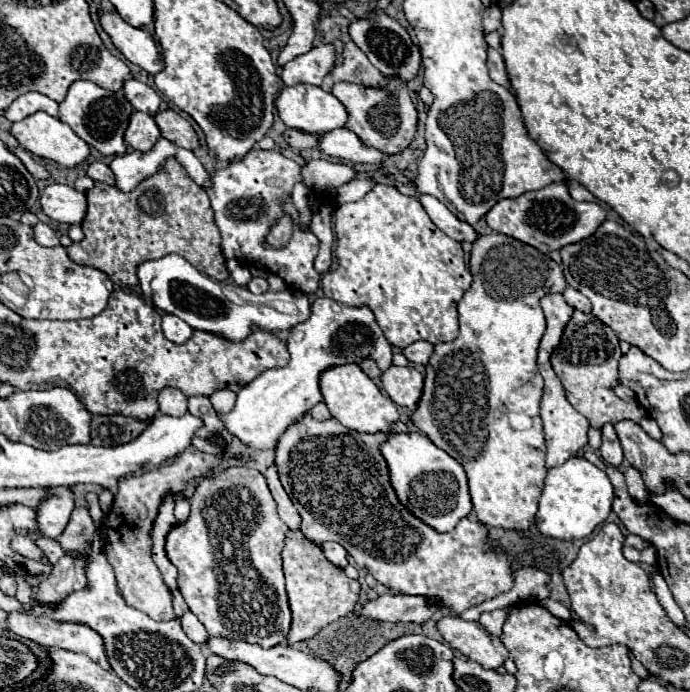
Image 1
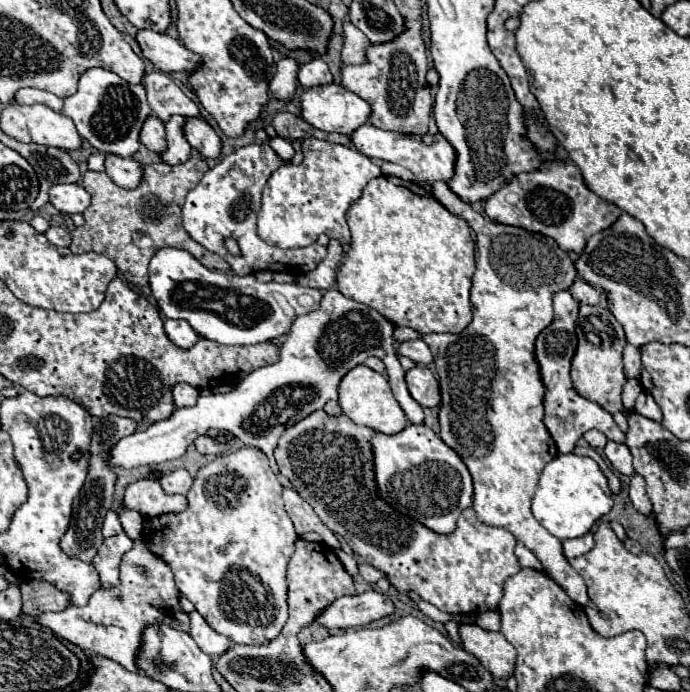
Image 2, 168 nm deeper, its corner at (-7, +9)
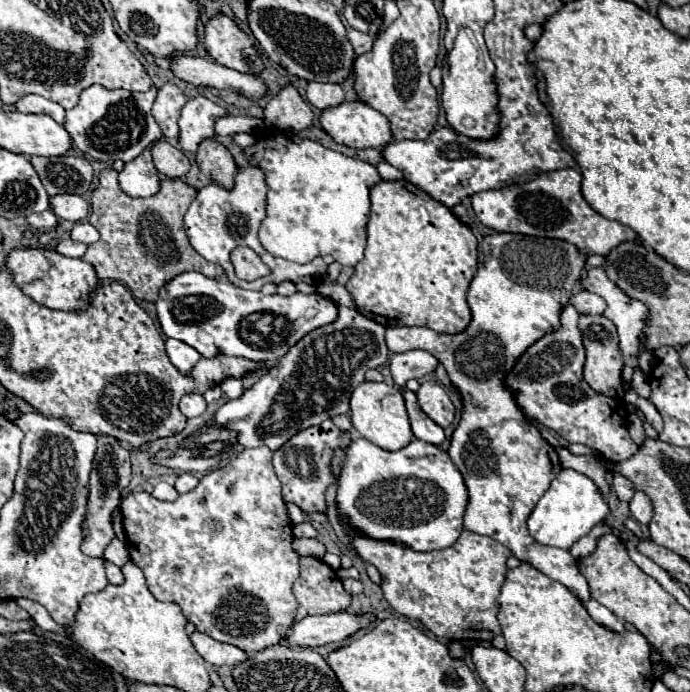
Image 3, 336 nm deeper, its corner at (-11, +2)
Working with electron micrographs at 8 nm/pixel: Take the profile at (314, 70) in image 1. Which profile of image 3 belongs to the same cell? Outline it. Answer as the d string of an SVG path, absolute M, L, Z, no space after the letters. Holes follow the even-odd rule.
M309 81L309 85L307 85L307 101L323 111L323 109L339 105L343 101L343 89L337 83Z

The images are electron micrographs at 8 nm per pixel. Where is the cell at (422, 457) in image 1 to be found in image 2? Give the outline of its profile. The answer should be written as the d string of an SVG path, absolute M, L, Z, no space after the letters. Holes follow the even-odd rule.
M409 424L393 436L375 432L371 436L371 448L377 496L425 528L437 534L451 534L459 514L473 500L471 474L457 452L425 424Z

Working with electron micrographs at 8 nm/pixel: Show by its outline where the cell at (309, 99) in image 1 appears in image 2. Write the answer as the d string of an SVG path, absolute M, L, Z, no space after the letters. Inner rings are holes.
M325 84L319 88L309 88L301 94L301 116L315 128L325 130L325 132L339 132L339 134L353 134L359 126L369 122L371 116L371 106L359 98L357 94L353 94L351 90L347 90L345 86L339 84Z

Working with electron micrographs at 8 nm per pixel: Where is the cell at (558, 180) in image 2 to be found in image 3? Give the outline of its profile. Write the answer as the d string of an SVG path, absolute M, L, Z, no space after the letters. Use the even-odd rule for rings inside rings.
M557 169L543 173L521 185L481 191L471 197L477 219L495 231L511 231L533 237L563 239L573 243L581 255L607 255L621 241L635 241L631 227L601 217L581 195L581 173L577 169Z

